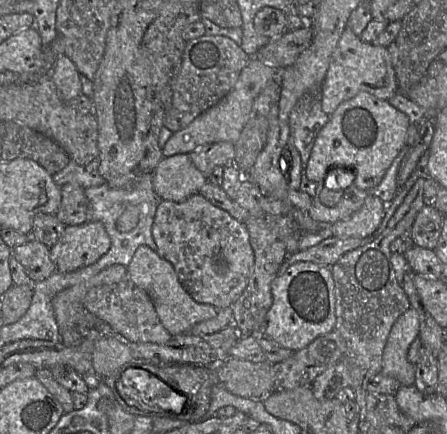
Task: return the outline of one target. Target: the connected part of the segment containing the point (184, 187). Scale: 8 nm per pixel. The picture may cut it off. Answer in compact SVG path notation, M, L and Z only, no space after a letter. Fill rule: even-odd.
M189 154L164 157L152 172L153 187L161 200L182 202L199 193L207 178L194 166Z

